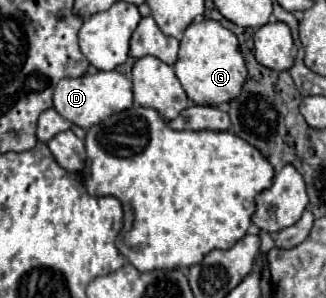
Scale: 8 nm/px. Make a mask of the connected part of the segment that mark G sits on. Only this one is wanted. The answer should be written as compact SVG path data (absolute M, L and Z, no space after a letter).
M197 20L191 22L181 38L179 60L173 64L175 74L187 92L189 100L195 104L223 104L233 100L237 92L241 92L241 84L245 82L247 68L245 60L239 52L237 36L221 26L217 20Z

